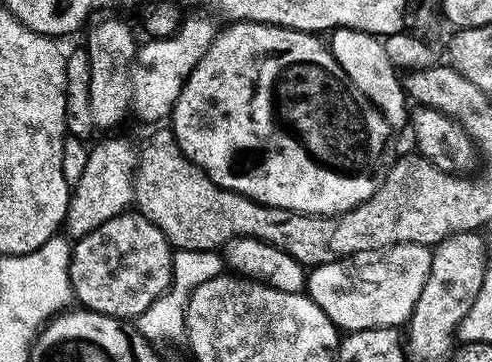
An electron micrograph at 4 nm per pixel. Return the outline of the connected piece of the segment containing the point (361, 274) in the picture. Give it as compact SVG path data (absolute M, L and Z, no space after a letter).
M397 242L376 250L357 252L350 258L338 258L335 262L310 267L305 290L340 331L368 330L378 326L399 328L410 318L421 296L421 288L425 288L425 280L429 280L432 253L432 247L420 242Z

